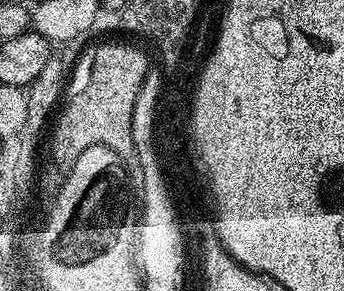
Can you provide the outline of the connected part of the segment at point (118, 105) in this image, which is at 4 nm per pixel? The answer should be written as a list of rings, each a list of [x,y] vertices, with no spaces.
[[[121,42],[86,45],[69,75],[63,101],[52,123],[53,139],[49,142],[49,150],[53,153],[54,164],[62,168],[73,166],[92,146],[111,148],[121,159],[132,159],[135,154],[132,116],[141,85],[150,71],[148,56],[133,46],[124,46]]]

